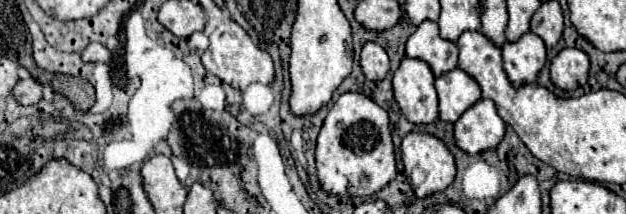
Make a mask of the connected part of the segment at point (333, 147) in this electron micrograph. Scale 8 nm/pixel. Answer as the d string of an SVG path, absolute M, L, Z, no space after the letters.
M341 94L317 136L315 166L319 186L329 196L367 198L377 194L397 176L387 112L363 94Z

